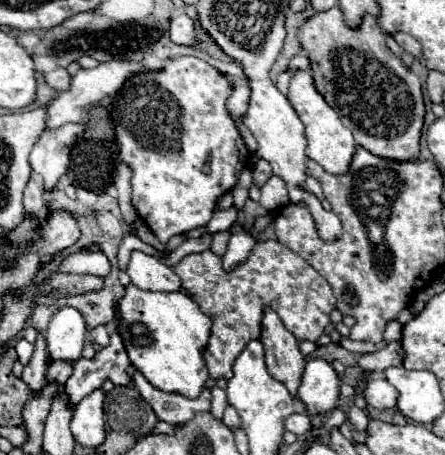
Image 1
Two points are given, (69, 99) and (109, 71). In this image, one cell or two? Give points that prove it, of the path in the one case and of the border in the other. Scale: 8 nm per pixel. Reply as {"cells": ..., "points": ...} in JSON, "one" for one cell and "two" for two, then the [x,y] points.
{"cells":"one","points":[[89,91]]}

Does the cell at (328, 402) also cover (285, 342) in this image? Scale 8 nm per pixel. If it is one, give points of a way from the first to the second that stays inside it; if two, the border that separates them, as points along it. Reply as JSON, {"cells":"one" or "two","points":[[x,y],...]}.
{"cells":"two","points":[[296,397],[298,388],[300,387],[301,377],[304,373],[304,368],[307,359]]}

